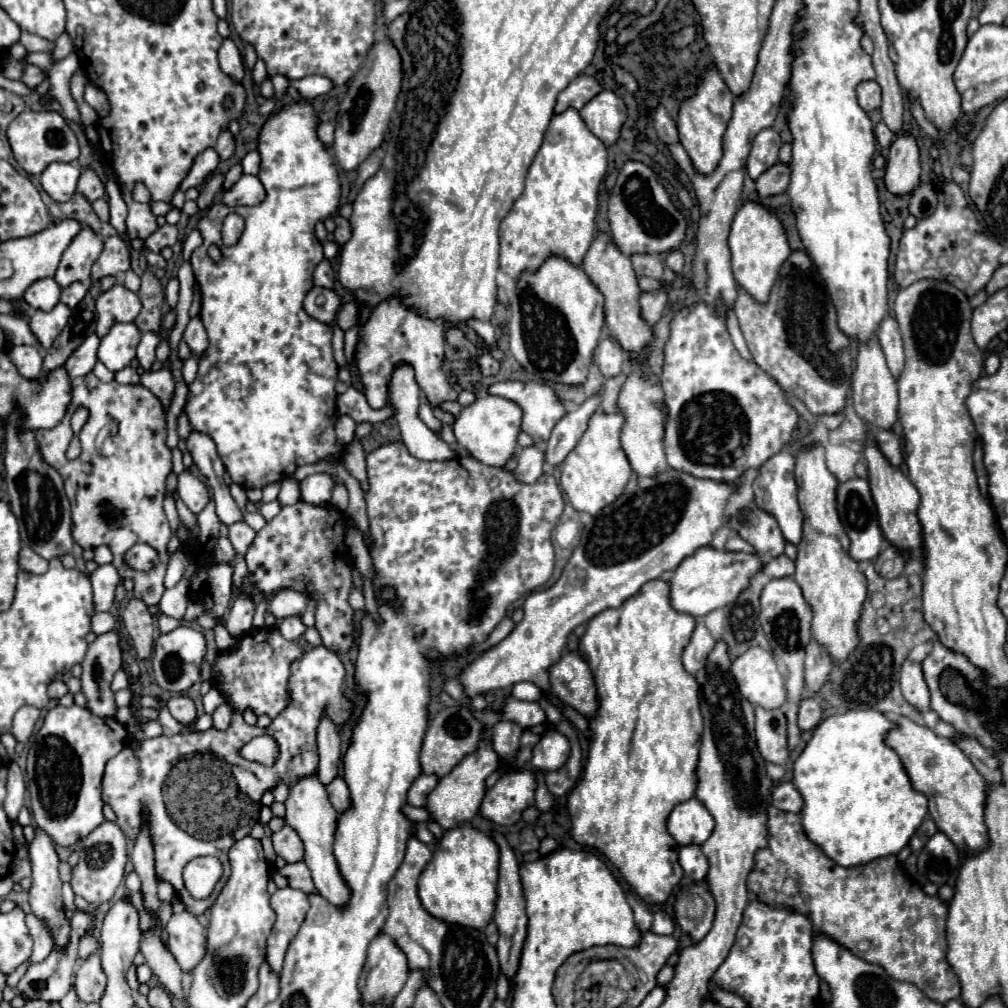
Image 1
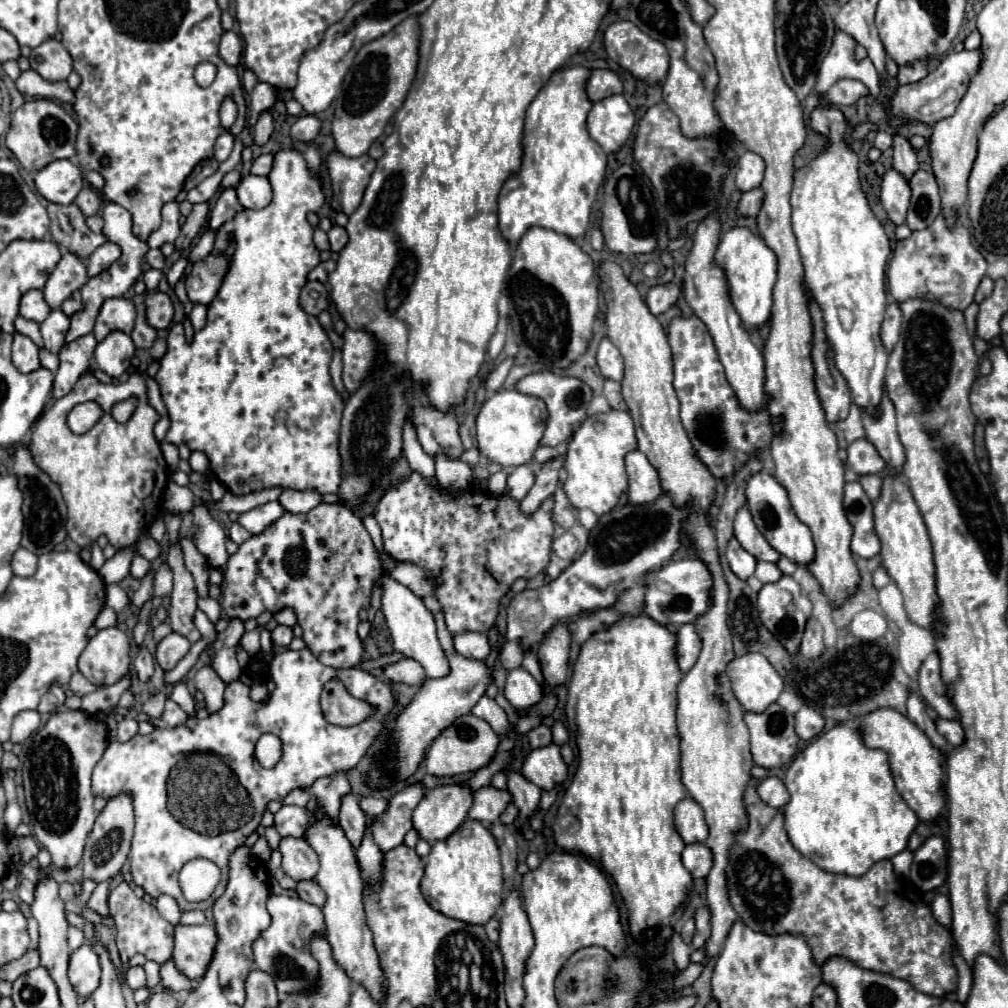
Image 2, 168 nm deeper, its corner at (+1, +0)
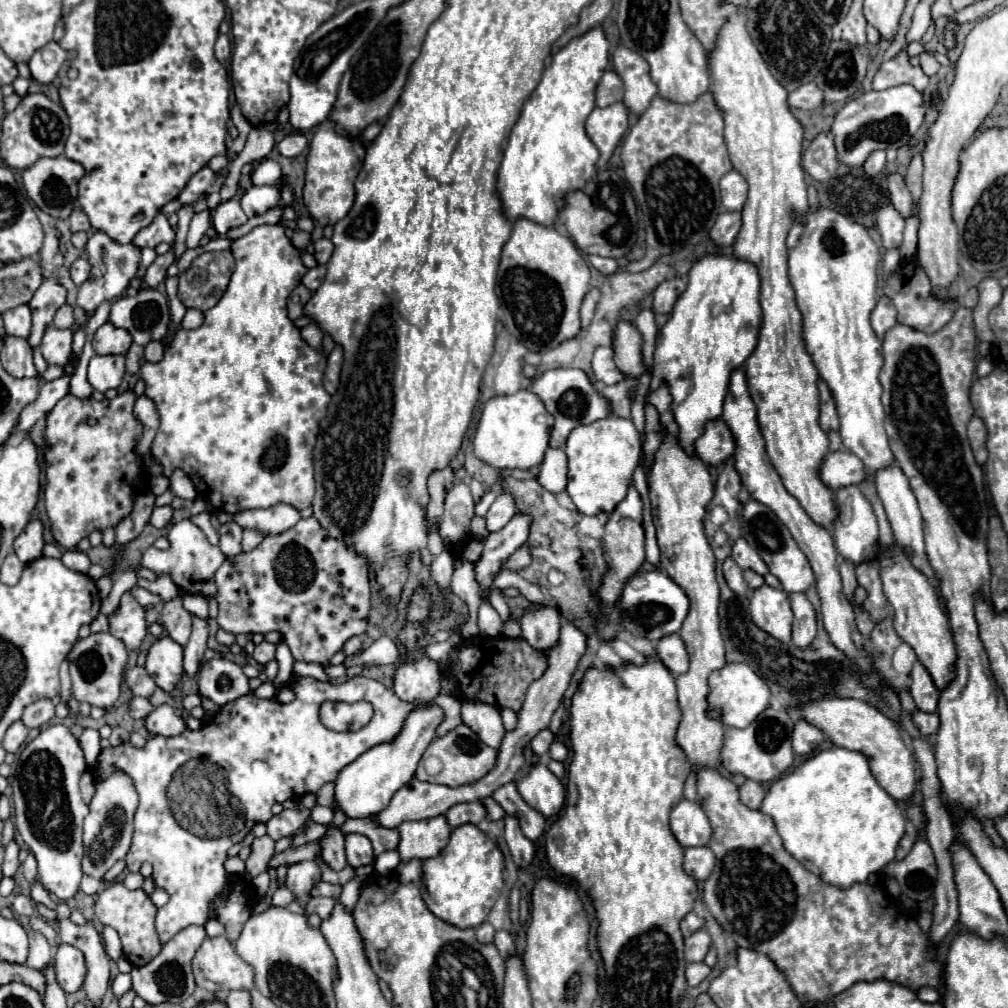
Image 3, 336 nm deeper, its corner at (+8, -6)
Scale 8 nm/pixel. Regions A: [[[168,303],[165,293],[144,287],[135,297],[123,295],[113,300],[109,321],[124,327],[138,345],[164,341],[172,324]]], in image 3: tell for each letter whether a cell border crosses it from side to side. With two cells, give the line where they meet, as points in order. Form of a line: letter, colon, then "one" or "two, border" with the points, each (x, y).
A: one

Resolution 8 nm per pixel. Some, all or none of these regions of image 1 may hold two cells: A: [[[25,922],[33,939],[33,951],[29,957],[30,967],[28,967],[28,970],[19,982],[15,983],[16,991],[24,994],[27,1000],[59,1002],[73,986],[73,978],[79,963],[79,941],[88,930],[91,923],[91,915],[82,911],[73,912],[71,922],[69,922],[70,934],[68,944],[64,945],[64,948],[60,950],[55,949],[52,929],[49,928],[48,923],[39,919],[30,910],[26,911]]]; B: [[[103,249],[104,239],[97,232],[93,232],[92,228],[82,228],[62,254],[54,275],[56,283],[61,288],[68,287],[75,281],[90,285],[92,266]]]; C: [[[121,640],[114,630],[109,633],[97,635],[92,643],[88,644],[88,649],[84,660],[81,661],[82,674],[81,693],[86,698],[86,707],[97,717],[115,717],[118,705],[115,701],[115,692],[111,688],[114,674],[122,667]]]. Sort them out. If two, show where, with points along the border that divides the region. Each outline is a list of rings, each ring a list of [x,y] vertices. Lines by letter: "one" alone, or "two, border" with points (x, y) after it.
A: two, border (54, 947), (41, 961), (31, 964)
B: one
C: one

